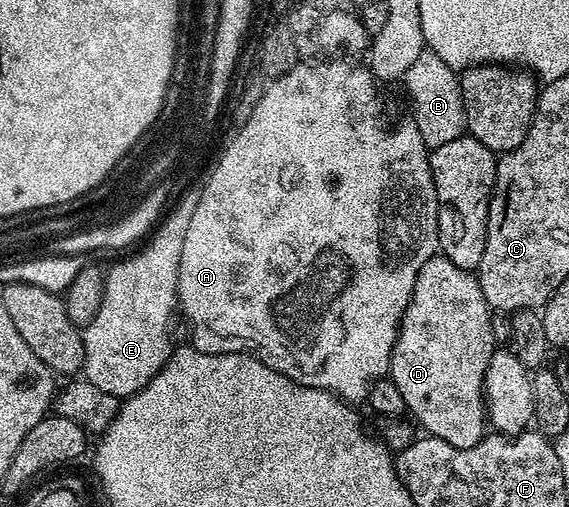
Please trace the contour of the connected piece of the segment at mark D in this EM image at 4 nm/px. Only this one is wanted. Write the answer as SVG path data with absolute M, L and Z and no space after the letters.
M440 253L429 259L423 269L419 269L411 301L401 318L401 327L397 330L388 378L399 389L405 410L414 424L426 436L447 441L447 445L455 445L455 449L471 449L479 445L487 434L485 374L495 350L492 320L490 305L483 297L483 289L474 272L459 269L459 265Z

